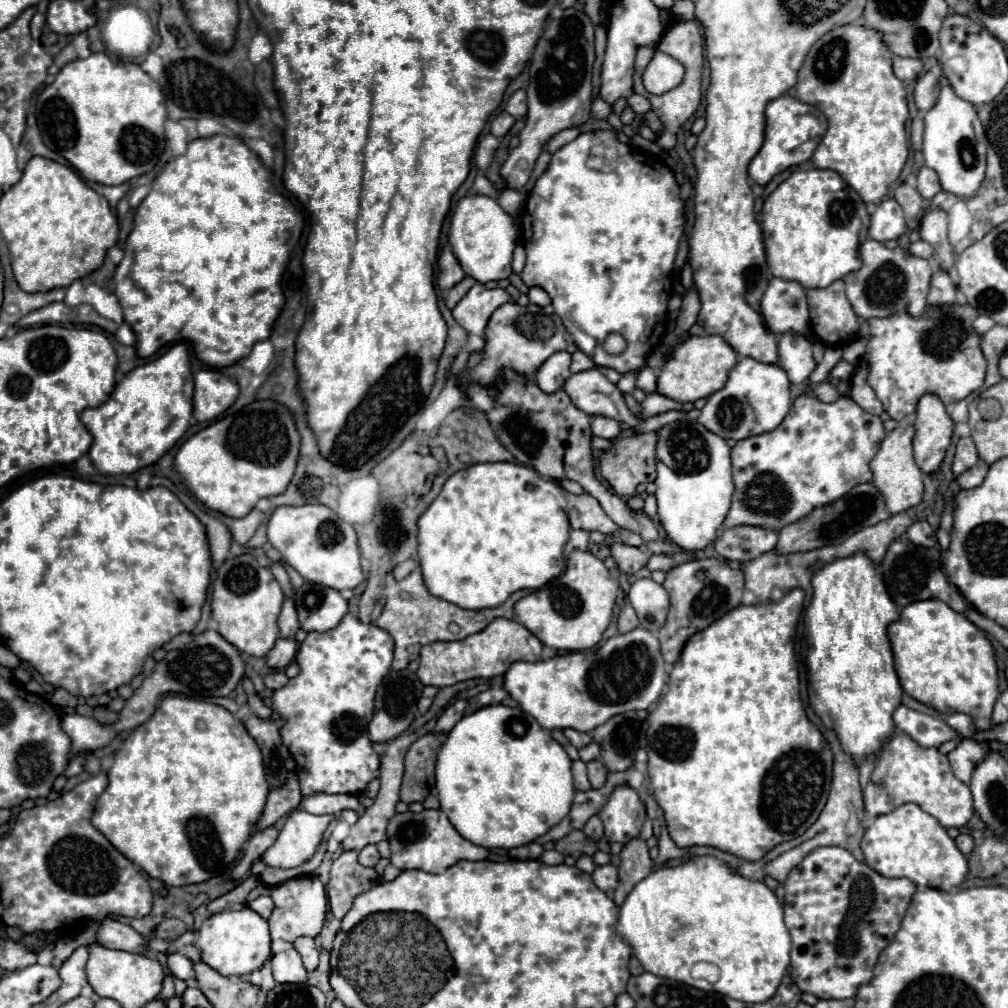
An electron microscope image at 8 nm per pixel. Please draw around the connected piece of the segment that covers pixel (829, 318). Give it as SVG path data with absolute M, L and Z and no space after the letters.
M842 280L822 290L808 290L808 308L812 328L826 346L848 344L856 338L860 322L844 294Z

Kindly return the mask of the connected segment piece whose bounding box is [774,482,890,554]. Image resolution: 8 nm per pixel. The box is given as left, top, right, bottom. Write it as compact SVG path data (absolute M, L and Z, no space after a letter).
M870 482L858 484L840 500L820 506L820 508L814 508L802 520L784 526L780 530L780 538L778 538L778 544L774 550L778 554L792 554L792 552L816 550L822 546L836 546L836 544L844 542L848 536L852 536L854 532L862 530L864 526L874 526L876 522L882 522L884 518L890 518L890 514L886 510L884 498L880 498L880 492L876 490L876 486L872 486Z

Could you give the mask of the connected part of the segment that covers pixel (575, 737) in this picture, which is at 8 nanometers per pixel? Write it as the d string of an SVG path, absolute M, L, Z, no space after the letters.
M566 728L564 734L566 734L566 738L570 740L570 744L572 744L574 748L578 748L578 750L584 748L584 746L588 746L588 744L592 742L590 734L584 734L584 732L578 732L578 730L570 730L570 728Z

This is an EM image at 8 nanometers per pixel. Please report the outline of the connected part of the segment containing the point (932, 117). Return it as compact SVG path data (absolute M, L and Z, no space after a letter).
M942 78L940 84L940 98L936 106L924 116L924 164L938 174L944 192L950 192L958 198L972 198L978 194L980 184L984 182L988 140L976 108L970 102L958 98L948 80Z

